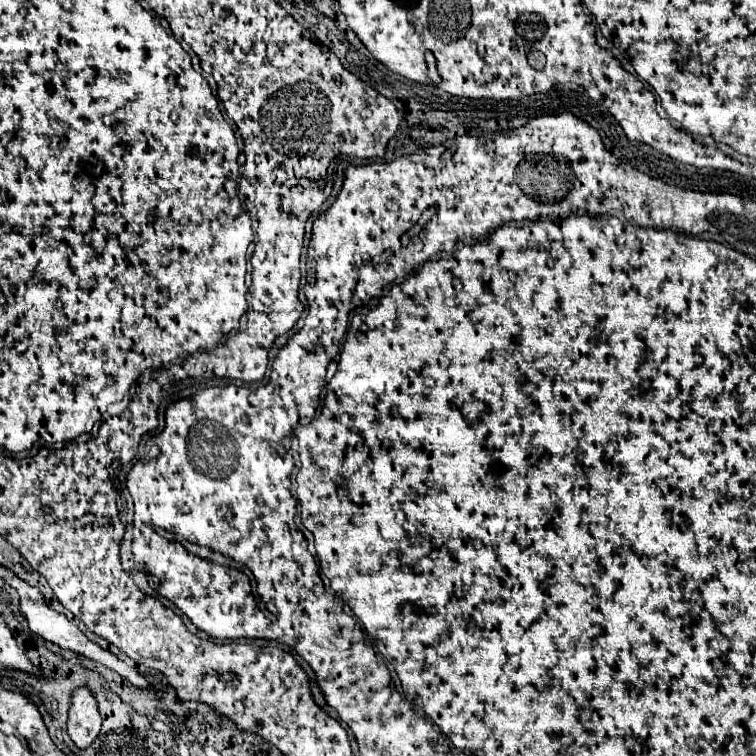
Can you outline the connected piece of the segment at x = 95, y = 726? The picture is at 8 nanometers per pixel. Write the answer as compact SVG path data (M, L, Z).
M80 688L72 696L72 706L68 712L68 736L72 742L84 750L88 748L100 732L98 704L88 688Z

